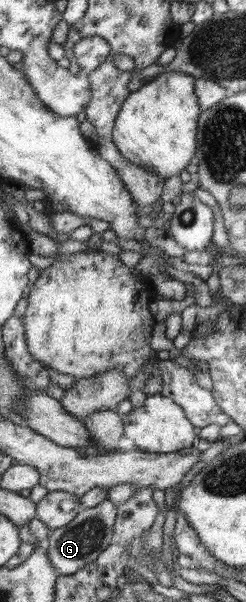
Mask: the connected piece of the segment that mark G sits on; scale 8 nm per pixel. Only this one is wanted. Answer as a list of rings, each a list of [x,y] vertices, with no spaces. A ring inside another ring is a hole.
[[[106,499],[92,507],[82,508],[79,514],[66,526],[50,531],[45,542],[46,554],[50,564],[59,574],[70,575],[94,562],[100,552],[104,552],[110,544],[116,544],[119,539],[114,534],[113,525],[117,514],[117,505]]]

